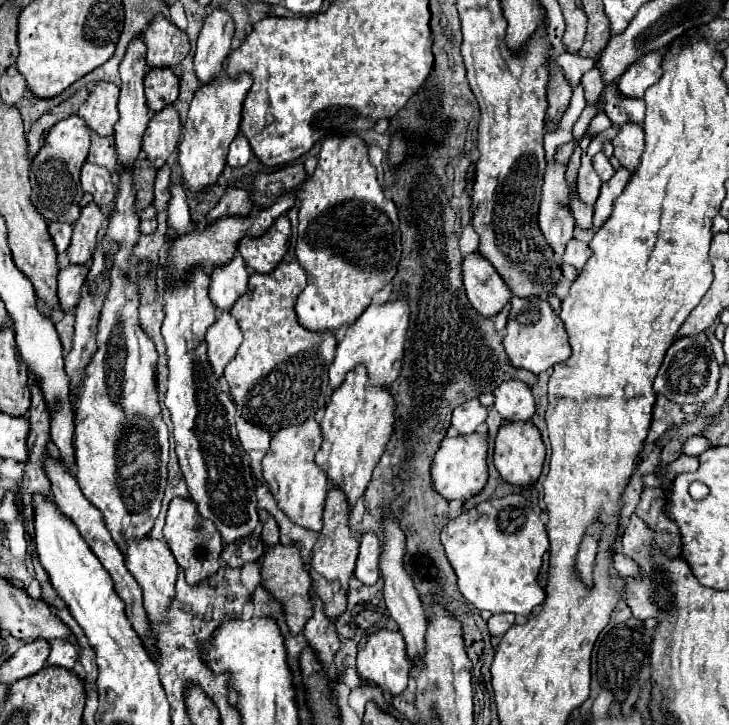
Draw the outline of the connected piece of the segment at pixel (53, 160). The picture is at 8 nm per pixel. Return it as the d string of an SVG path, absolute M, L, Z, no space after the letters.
M70 116L52 126L52 130L46 134L44 146L34 156L30 166L32 202L36 210L46 218L46 222L54 222L48 226L48 232L58 252L64 252L68 248L72 236L70 224L74 224L80 216L80 200L84 196L84 190L80 188L80 168L86 162L88 148L90 148L90 128L84 124L80 116Z

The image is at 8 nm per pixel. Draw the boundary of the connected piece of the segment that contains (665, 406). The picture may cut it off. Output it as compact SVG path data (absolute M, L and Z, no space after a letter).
M658 396L654 404L654 418L652 418L652 426L650 426L646 444L660 440L668 428L672 428L674 424L682 424L684 420L686 416L682 414L678 404L672 404L666 396Z

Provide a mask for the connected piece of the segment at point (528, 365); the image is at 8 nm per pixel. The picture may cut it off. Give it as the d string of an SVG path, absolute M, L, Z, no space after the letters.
M520 296L512 298L512 308L508 314L508 324L506 324L506 336L502 344L512 366L530 370L534 374L542 374L548 368L556 366L558 362L568 360L570 356L570 344L564 332L564 324L556 316L548 300L544 298L520 298Z

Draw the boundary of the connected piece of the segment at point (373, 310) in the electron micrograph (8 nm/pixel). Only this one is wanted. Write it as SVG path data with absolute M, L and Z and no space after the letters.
M398 298L382 304L372 304L348 330L338 344L336 358L330 366L330 386L342 384L344 376L358 364L366 364L370 384L390 386L400 376L400 364L404 356L404 340L408 332L408 300Z

